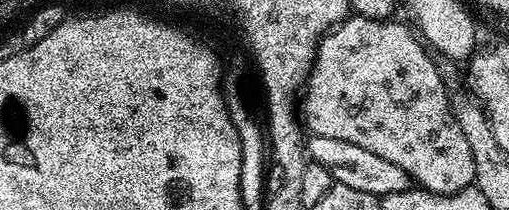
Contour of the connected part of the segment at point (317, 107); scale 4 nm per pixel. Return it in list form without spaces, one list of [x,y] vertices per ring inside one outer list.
[[[348,16],[320,38],[319,53],[315,55],[315,67],[311,69],[311,77],[307,79],[305,87],[307,99],[304,102],[302,99],[301,102],[306,129],[314,136],[329,136],[333,140],[345,140],[349,144],[357,144],[357,148],[365,148],[369,152],[375,153],[376,156],[381,156],[381,160],[389,160],[389,164],[397,164],[397,168],[405,168],[405,172],[411,179],[422,189],[433,194],[456,194],[459,190],[468,189],[475,181],[473,152],[470,151],[469,143],[458,126],[452,103],[447,103],[447,88],[443,84],[443,78],[439,75],[438,68],[435,67],[434,60],[436,61],[436,59],[429,53],[428,47],[416,37],[410,25],[408,25],[409,27],[402,26],[401,23],[395,21]]]

